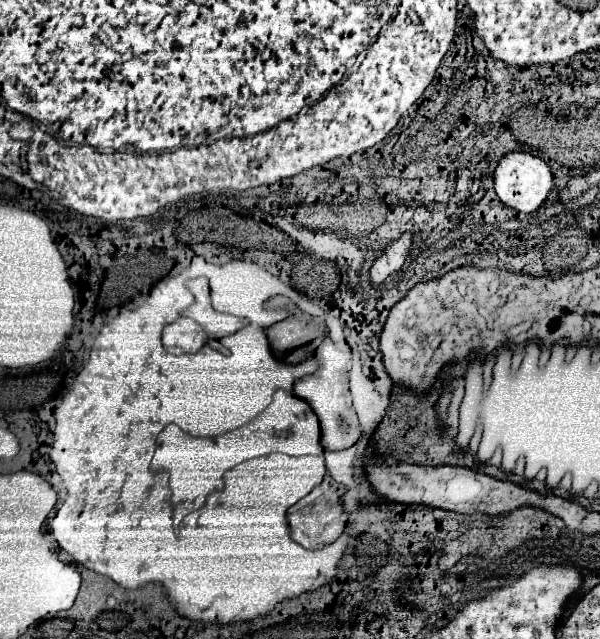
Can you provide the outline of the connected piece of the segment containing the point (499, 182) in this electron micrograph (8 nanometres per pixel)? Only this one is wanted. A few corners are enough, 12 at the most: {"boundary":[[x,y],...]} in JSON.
{"boundary":[[508,152],[494,170],[498,198],[536,212],[554,176],[544,160]]}

